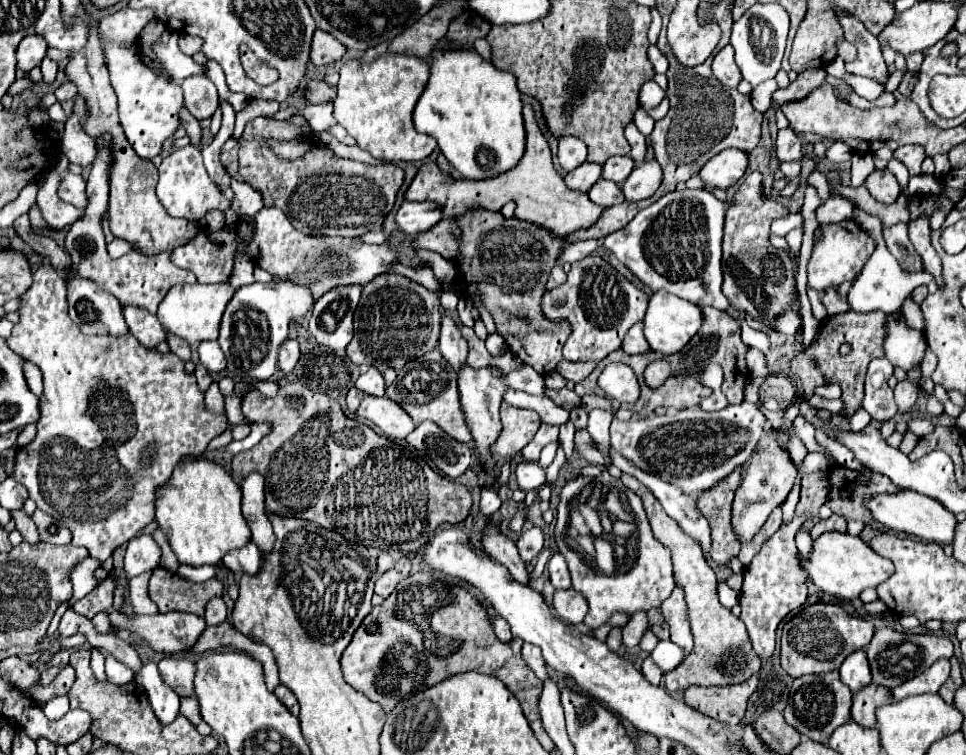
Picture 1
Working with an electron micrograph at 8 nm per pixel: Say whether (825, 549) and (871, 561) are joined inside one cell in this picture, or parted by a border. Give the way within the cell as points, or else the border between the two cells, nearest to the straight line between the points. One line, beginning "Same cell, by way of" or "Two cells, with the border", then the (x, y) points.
Same cell, by way of (849, 556)

